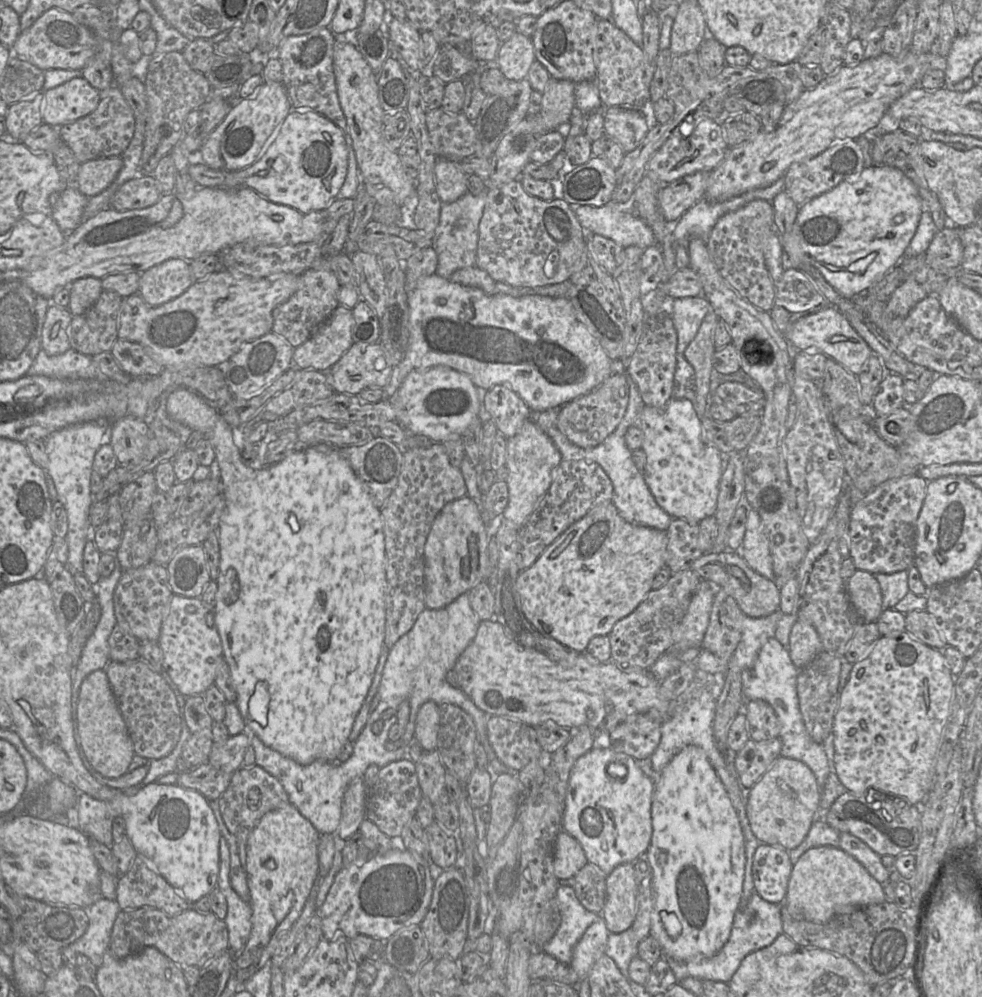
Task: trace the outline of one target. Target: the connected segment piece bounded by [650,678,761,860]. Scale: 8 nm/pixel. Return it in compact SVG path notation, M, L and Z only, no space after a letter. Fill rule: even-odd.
M719 678L716 682L705 685L703 692L698 697L688 700L686 703L675 703L675 710L673 710L673 713L663 722L661 728L661 740L658 747L650 757L650 767L655 775L659 775L673 759L673 757L685 747L692 745L701 748L715 769L729 795L733 807L737 812L740 826L745 838L746 860L749 860L749 858L753 858L756 848L761 843L751 831L747 818L746 791L742 790L740 787L736 770L733 765L733 755L736 753L733 753L727 749L726 754L723 754L717 747L712 729L716 701L721 692L722 686L723 681Z

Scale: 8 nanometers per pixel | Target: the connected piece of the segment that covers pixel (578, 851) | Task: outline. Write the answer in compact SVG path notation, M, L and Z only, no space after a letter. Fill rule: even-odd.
M561 831L555 841L553 866L558 879L569 879L588 863L581 844L566 831Z

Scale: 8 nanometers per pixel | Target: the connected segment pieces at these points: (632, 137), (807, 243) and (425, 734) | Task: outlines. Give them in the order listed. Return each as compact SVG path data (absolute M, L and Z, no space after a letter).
M609 107L603 110L604 131L624 151L635 150L649 131L649 122L641 110Z
M869 163L855 179L842 182L800 206L793 230L783 244L783 266L800 270L812 266L836 291L853 299L899 265L924 209L919 187L903 171L889 165Z
M425 702L416 717L414 738L423 751L435 751L440 725L439 705Z

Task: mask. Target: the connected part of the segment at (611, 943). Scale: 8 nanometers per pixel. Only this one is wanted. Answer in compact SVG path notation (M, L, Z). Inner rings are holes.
M632 927L619 933L610 932L607 938L605 955L616 963L620 972L628 979L628 967L631 960L637 957L639 942Z

